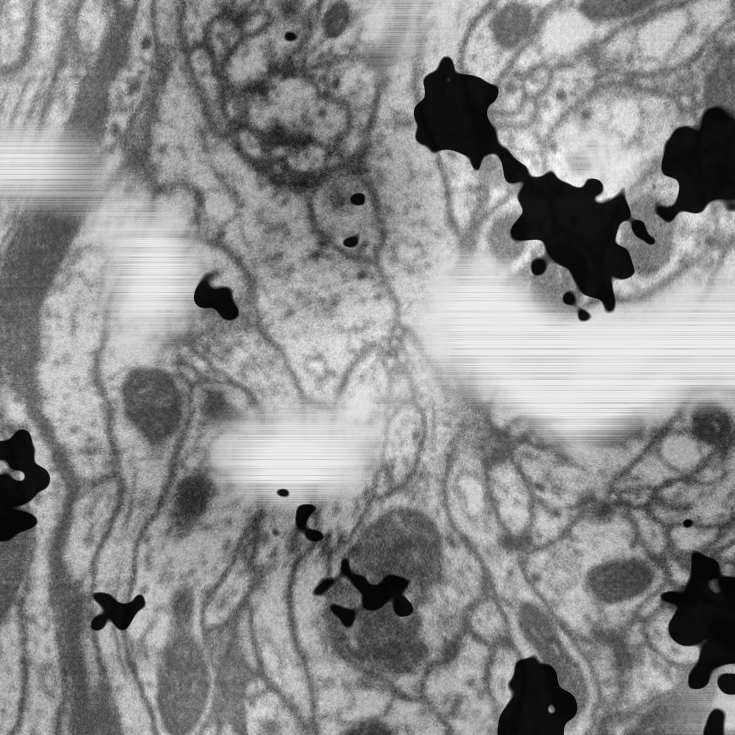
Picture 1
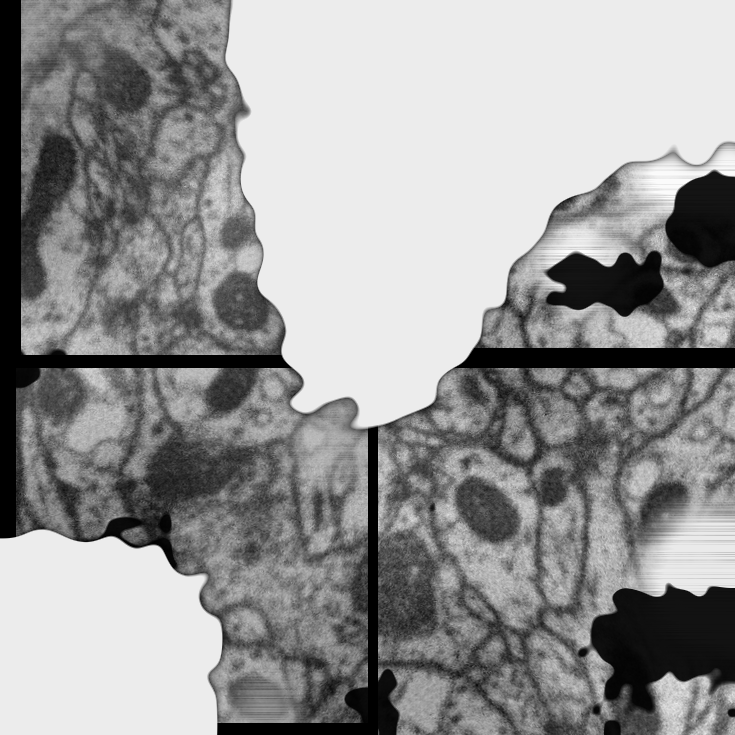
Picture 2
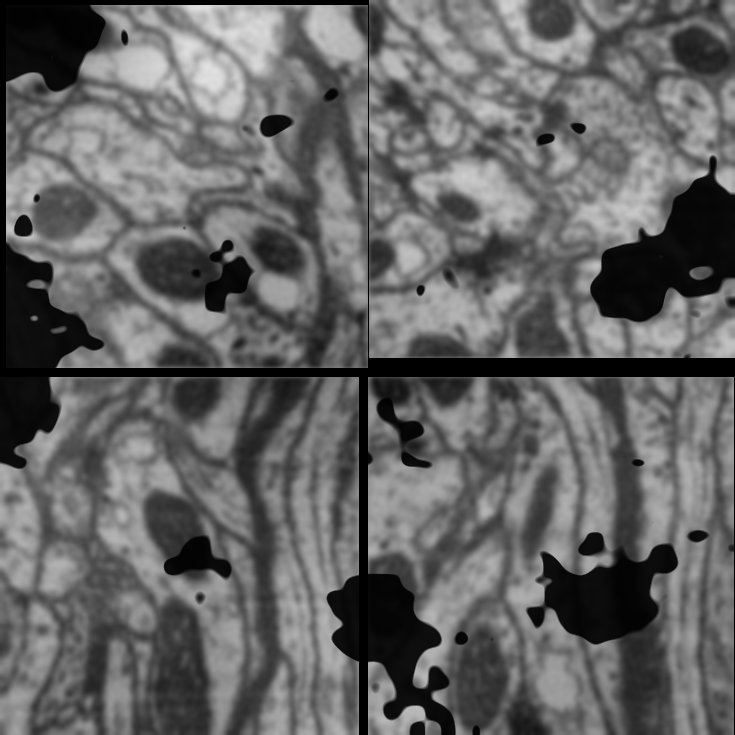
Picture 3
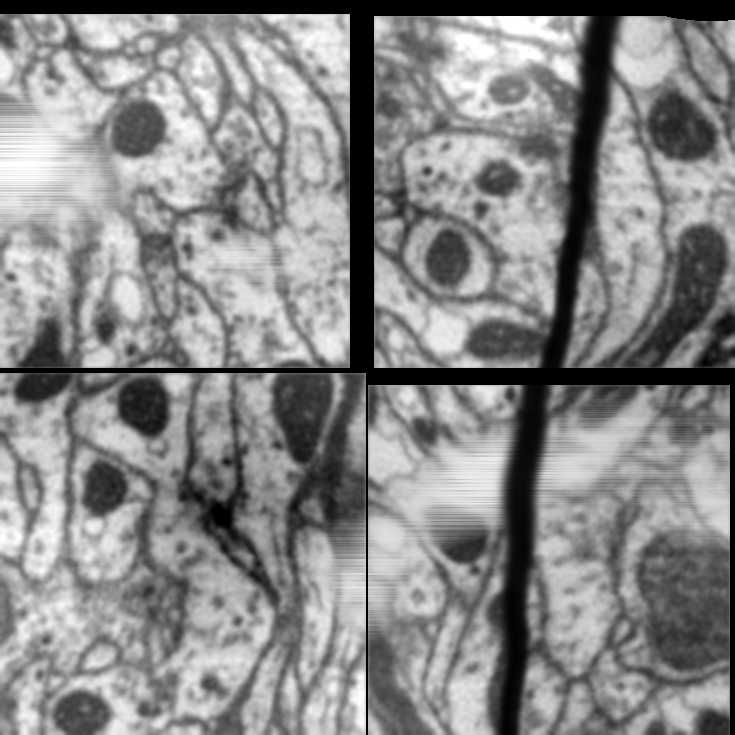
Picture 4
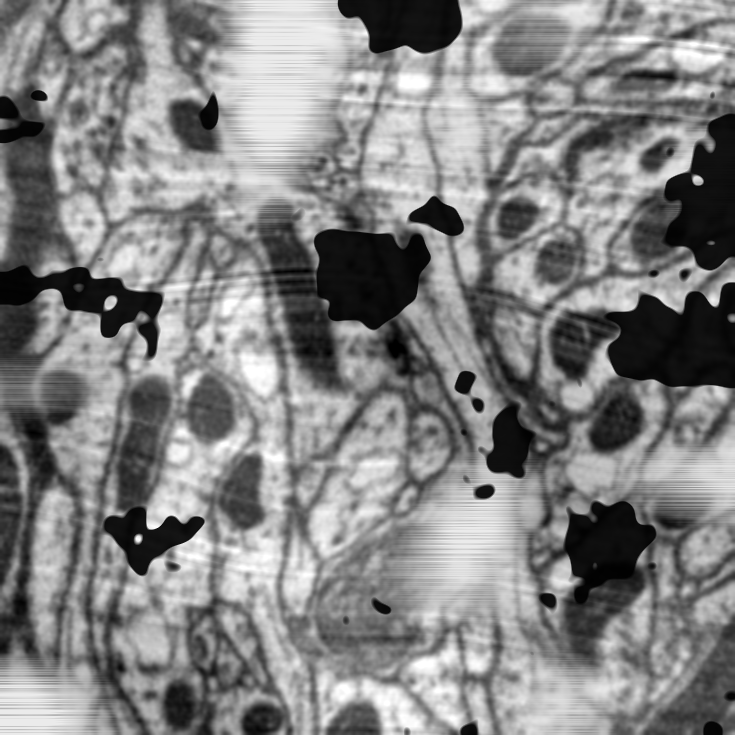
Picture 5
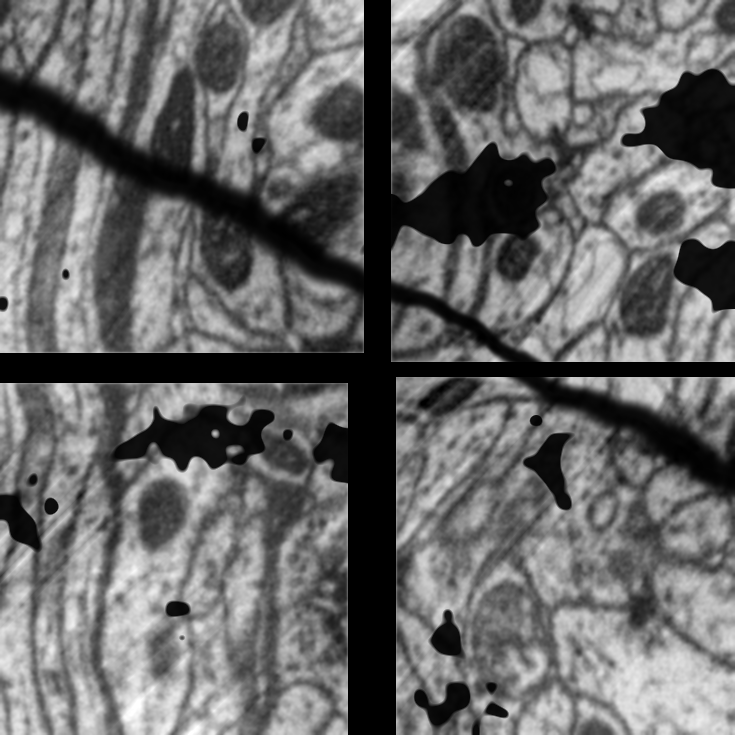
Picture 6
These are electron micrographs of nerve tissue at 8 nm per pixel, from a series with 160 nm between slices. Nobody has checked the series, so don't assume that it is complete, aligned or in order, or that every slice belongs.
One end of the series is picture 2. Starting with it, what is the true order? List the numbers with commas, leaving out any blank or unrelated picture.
2, 4, 5, 1, 3, 6

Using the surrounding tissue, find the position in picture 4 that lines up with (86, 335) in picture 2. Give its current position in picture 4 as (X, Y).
(281, 345)

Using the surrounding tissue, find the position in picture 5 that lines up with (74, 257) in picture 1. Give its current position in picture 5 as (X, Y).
(109, 259)

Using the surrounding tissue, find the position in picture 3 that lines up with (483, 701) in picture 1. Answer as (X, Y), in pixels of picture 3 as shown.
(636, 332)

